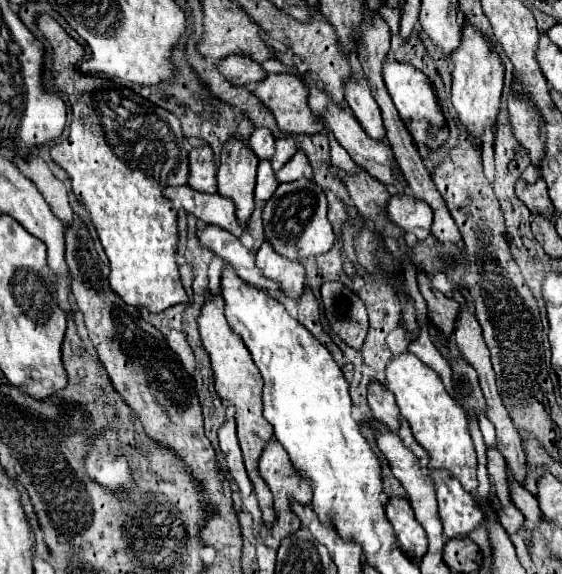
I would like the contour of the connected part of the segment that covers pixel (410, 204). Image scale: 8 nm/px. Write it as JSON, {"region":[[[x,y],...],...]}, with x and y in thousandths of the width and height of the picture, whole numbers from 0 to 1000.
{"region":[[[701,338],[690,352],[690,380],[719,397],[722,404],[737,408],[744,418],[765,411],[769,394],[769,366],[744,345],[730,338]]]}

